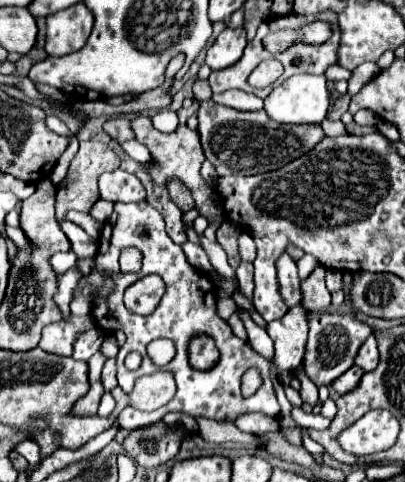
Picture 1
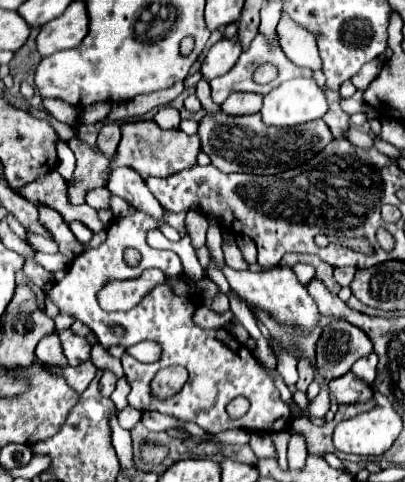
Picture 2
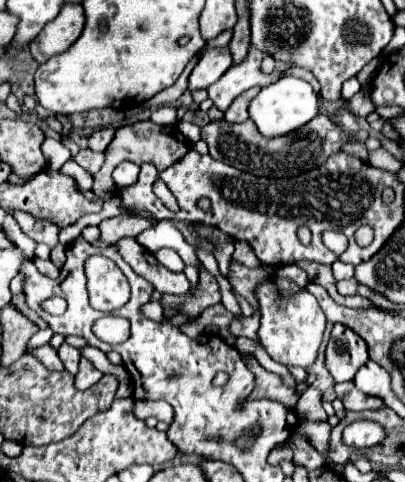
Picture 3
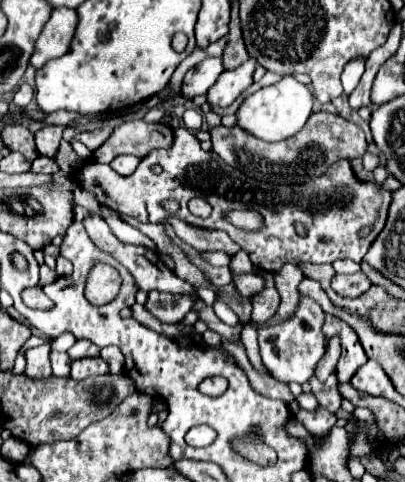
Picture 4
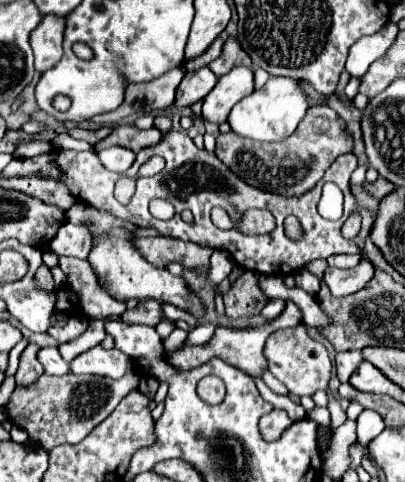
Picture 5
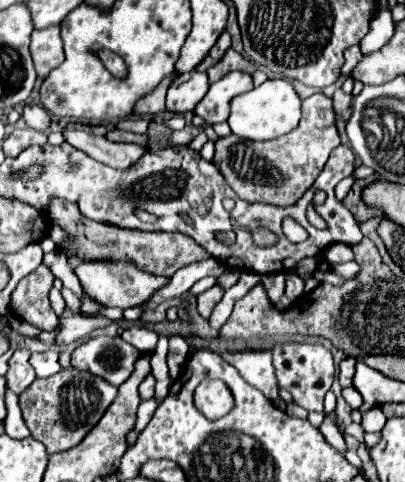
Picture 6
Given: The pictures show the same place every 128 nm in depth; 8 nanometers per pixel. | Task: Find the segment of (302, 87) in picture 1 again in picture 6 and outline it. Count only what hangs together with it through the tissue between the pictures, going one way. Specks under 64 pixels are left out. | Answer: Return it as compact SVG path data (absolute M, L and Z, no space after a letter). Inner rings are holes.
M282 78L266 80L258 88L252 88L250 92L232 98L230 102L228 124L236 136L246 140L272 140L284 136L292 128L296 128L298 120L300 120L300 98L294 92L292 84Z

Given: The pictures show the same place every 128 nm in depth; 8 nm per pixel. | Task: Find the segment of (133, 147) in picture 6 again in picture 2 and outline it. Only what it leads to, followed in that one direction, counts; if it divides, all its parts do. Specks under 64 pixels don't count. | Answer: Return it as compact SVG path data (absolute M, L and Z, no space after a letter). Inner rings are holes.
M116 168L110 172L110 180L106 186L112 194L128 200L132 206L136 206L138 210L150 214L156 222L158 222L158 230L170 240L170 242L178 242L180 234L164 220L164 208L160 206L160 202L152 196L152 192L146 188L142 176L134 170L134 168Z

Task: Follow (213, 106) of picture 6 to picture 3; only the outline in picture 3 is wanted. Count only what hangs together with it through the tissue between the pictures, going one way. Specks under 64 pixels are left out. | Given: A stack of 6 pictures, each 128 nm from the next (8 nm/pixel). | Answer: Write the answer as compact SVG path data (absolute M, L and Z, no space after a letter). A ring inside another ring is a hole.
M250 48L244 62L232 66L216 84L208 88L210 100L218 110L226 112L228 106L234 102L234 98L238 98L242 92L246 92L252 86L268 86L274 82L274 76L262 74L260 62L262 62L262 52Z

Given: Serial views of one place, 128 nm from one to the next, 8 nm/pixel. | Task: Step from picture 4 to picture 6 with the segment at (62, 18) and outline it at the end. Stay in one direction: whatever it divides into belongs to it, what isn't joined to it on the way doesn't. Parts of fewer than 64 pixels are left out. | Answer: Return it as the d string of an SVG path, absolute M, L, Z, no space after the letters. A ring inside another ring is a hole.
M60 26L34 30L30 42L30 54L36 66L38 78L46 78L60 62L64 62L64 50L60 40Z

